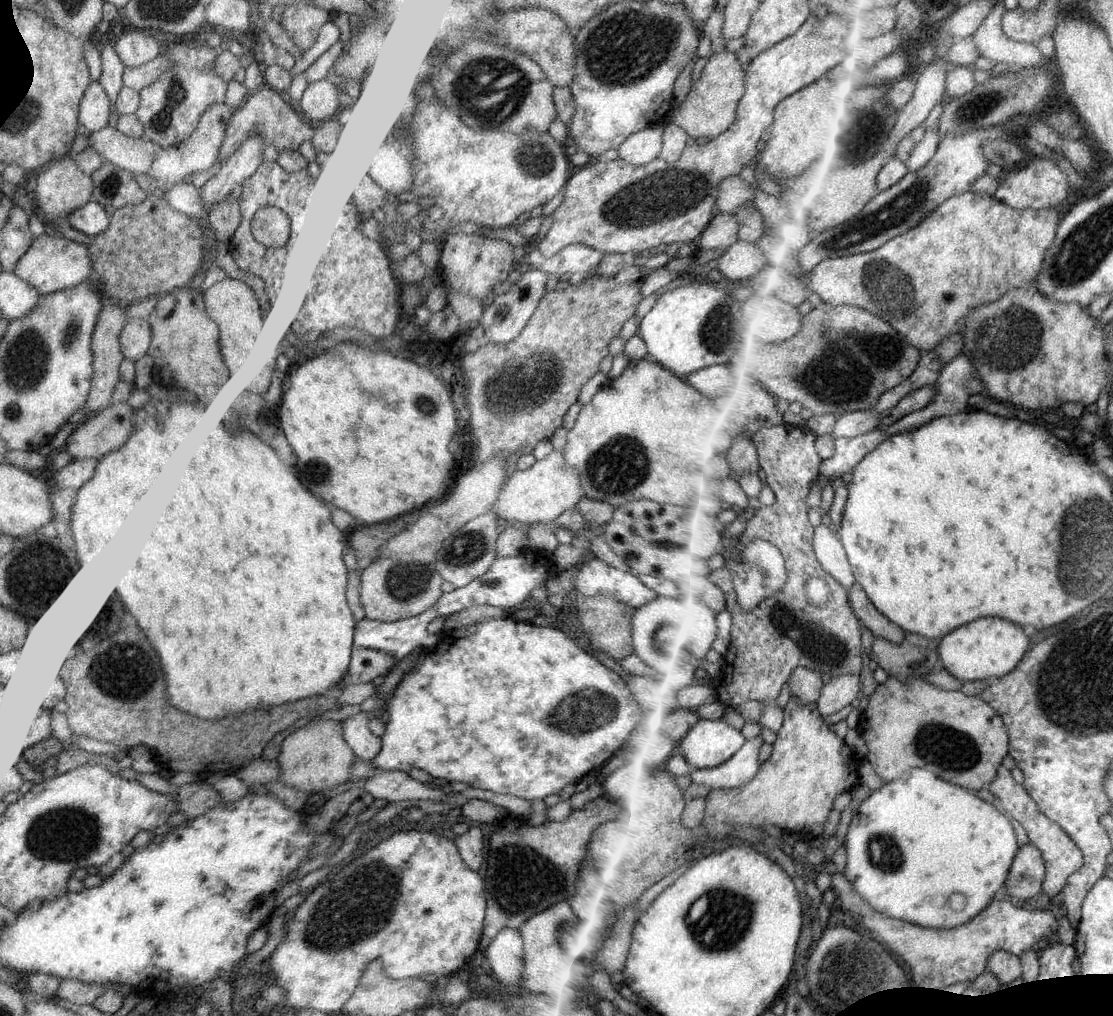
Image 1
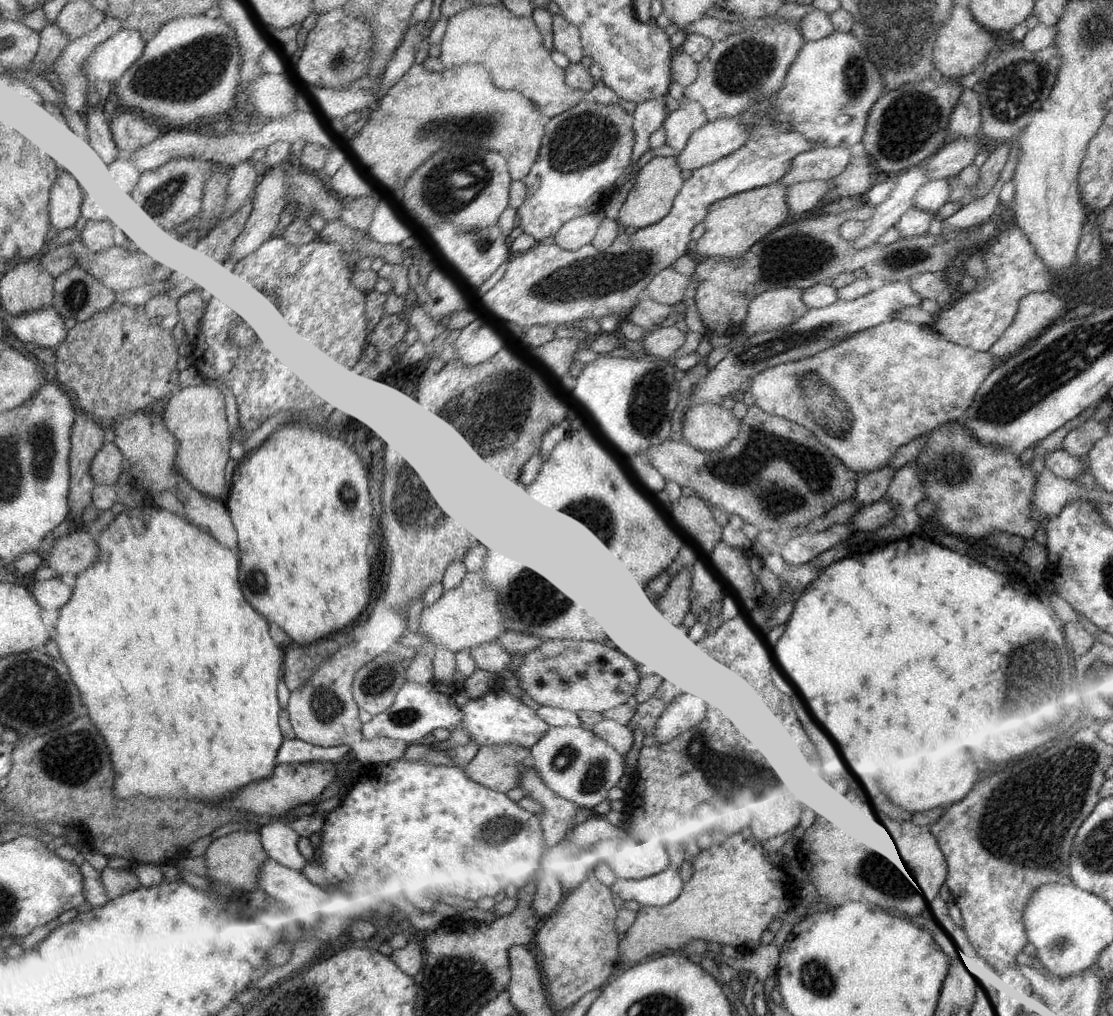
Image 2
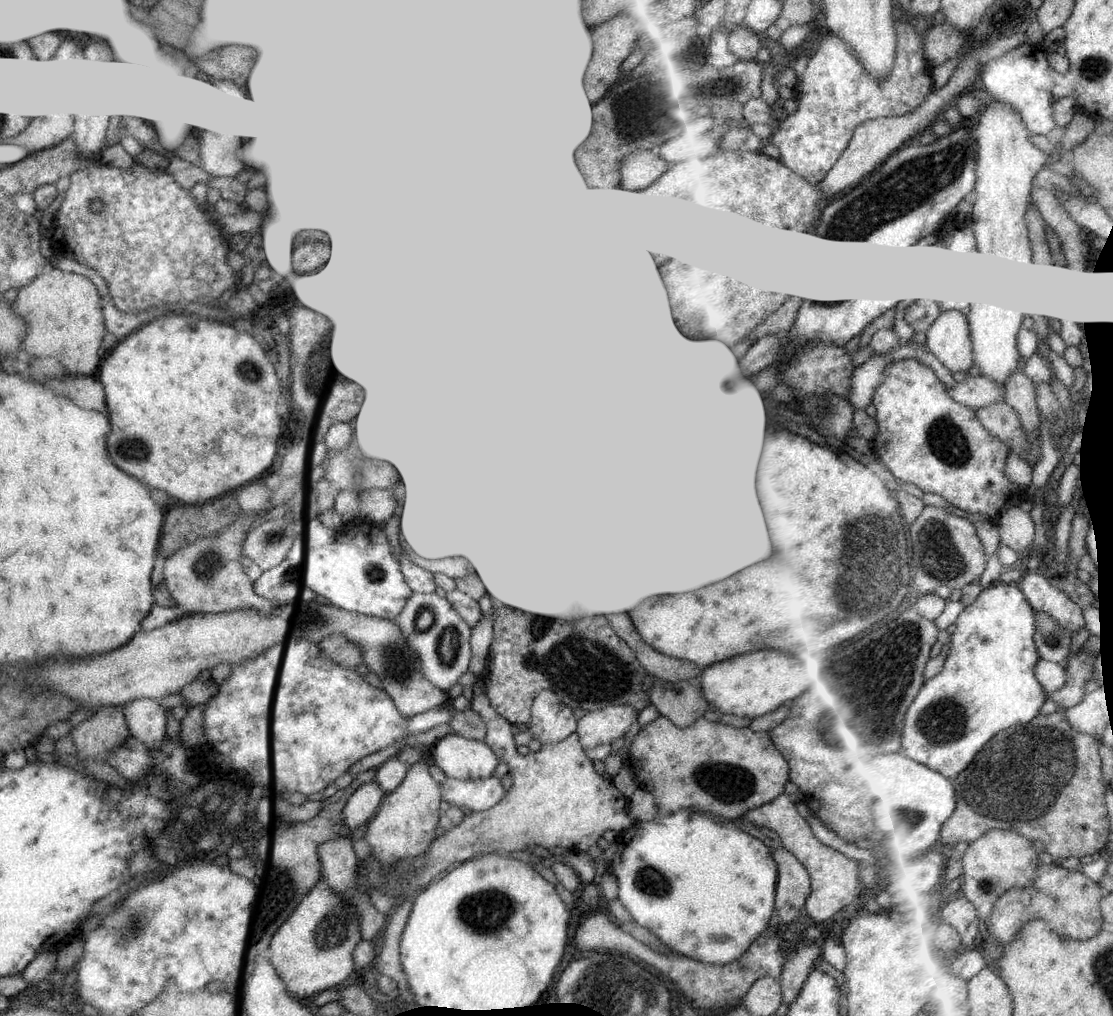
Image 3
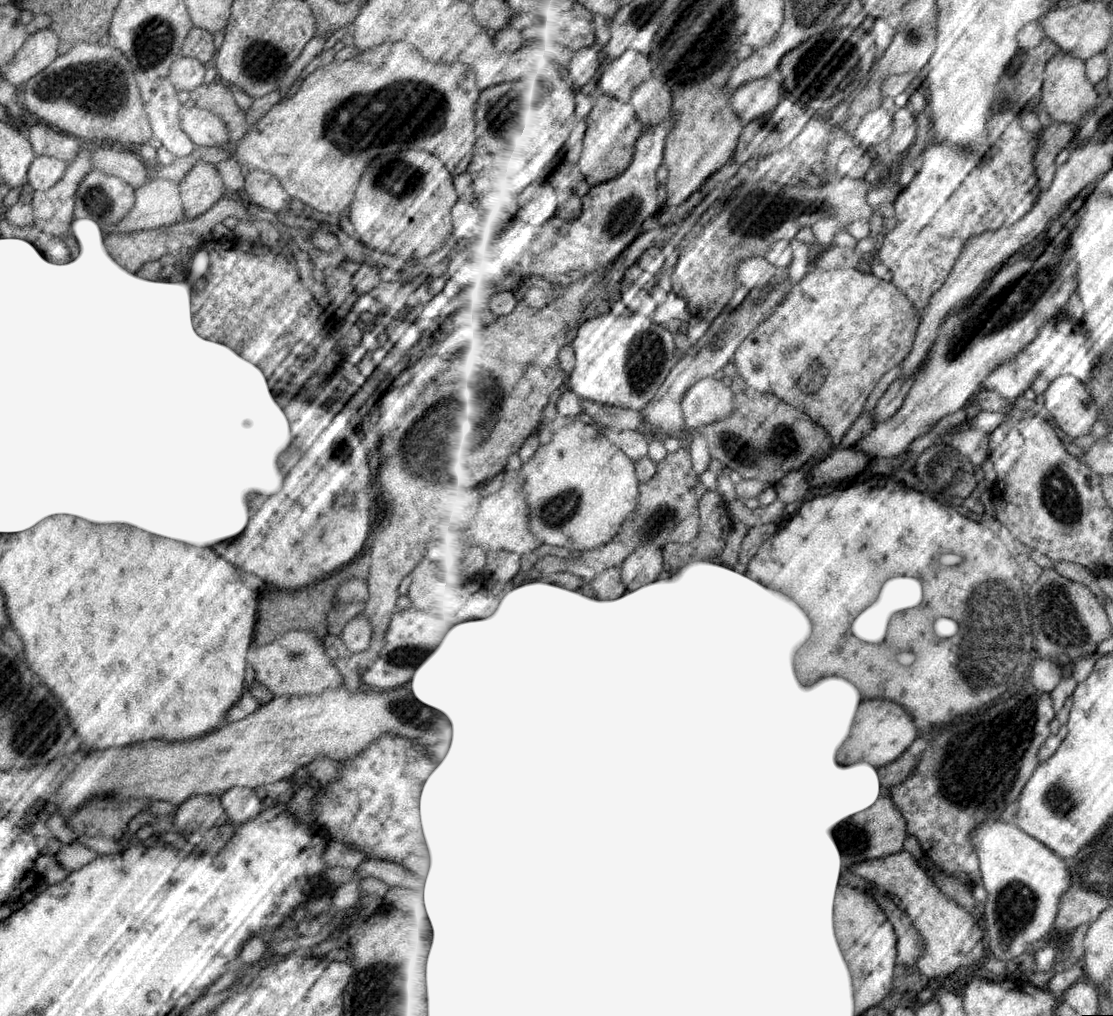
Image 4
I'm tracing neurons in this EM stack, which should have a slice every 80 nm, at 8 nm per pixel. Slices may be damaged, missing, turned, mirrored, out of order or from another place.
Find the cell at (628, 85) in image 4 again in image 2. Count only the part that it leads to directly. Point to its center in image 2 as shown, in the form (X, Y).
(689, 117)

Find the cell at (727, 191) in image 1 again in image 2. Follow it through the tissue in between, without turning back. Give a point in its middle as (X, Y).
(667, 287)

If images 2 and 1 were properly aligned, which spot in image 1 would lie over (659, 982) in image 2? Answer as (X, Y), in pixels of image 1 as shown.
(727, 877)

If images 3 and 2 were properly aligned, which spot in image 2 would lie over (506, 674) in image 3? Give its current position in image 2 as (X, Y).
(663, 789)

